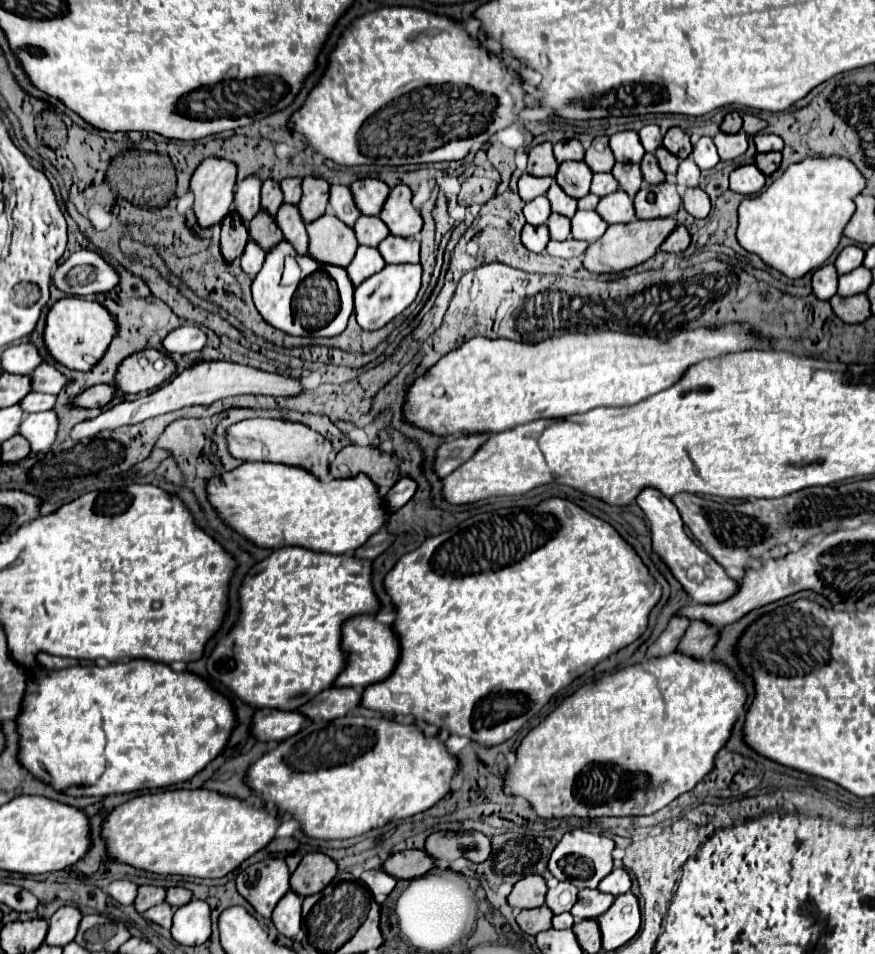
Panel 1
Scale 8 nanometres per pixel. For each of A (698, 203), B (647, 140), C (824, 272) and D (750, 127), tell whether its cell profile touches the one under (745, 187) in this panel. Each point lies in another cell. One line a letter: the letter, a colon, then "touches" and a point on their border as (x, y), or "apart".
A: apart
B: apart
C: apart
D: apart

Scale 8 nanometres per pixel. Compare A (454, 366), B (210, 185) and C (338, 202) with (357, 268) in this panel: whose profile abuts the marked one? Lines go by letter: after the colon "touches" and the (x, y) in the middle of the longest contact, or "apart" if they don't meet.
A: apart
B: apart
C: apart

